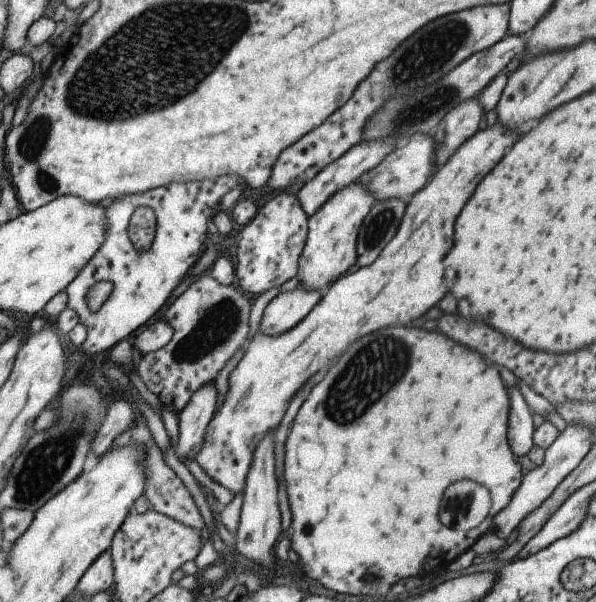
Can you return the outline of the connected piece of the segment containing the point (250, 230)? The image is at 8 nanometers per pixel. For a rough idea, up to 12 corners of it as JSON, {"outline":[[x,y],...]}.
{"outline":[[279,192],[242,229],[235,279],[265,293],[298,277],[310,217]]}

